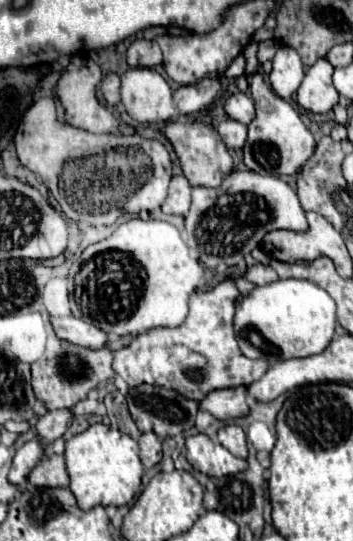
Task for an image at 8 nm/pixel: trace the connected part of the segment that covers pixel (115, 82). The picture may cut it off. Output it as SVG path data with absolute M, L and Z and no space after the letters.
M114 72L106 74L102 78L100 90L102 90L102 96L106 98L108 106L116 106L120 102L120 78L118 78L118 74L114 74Z

